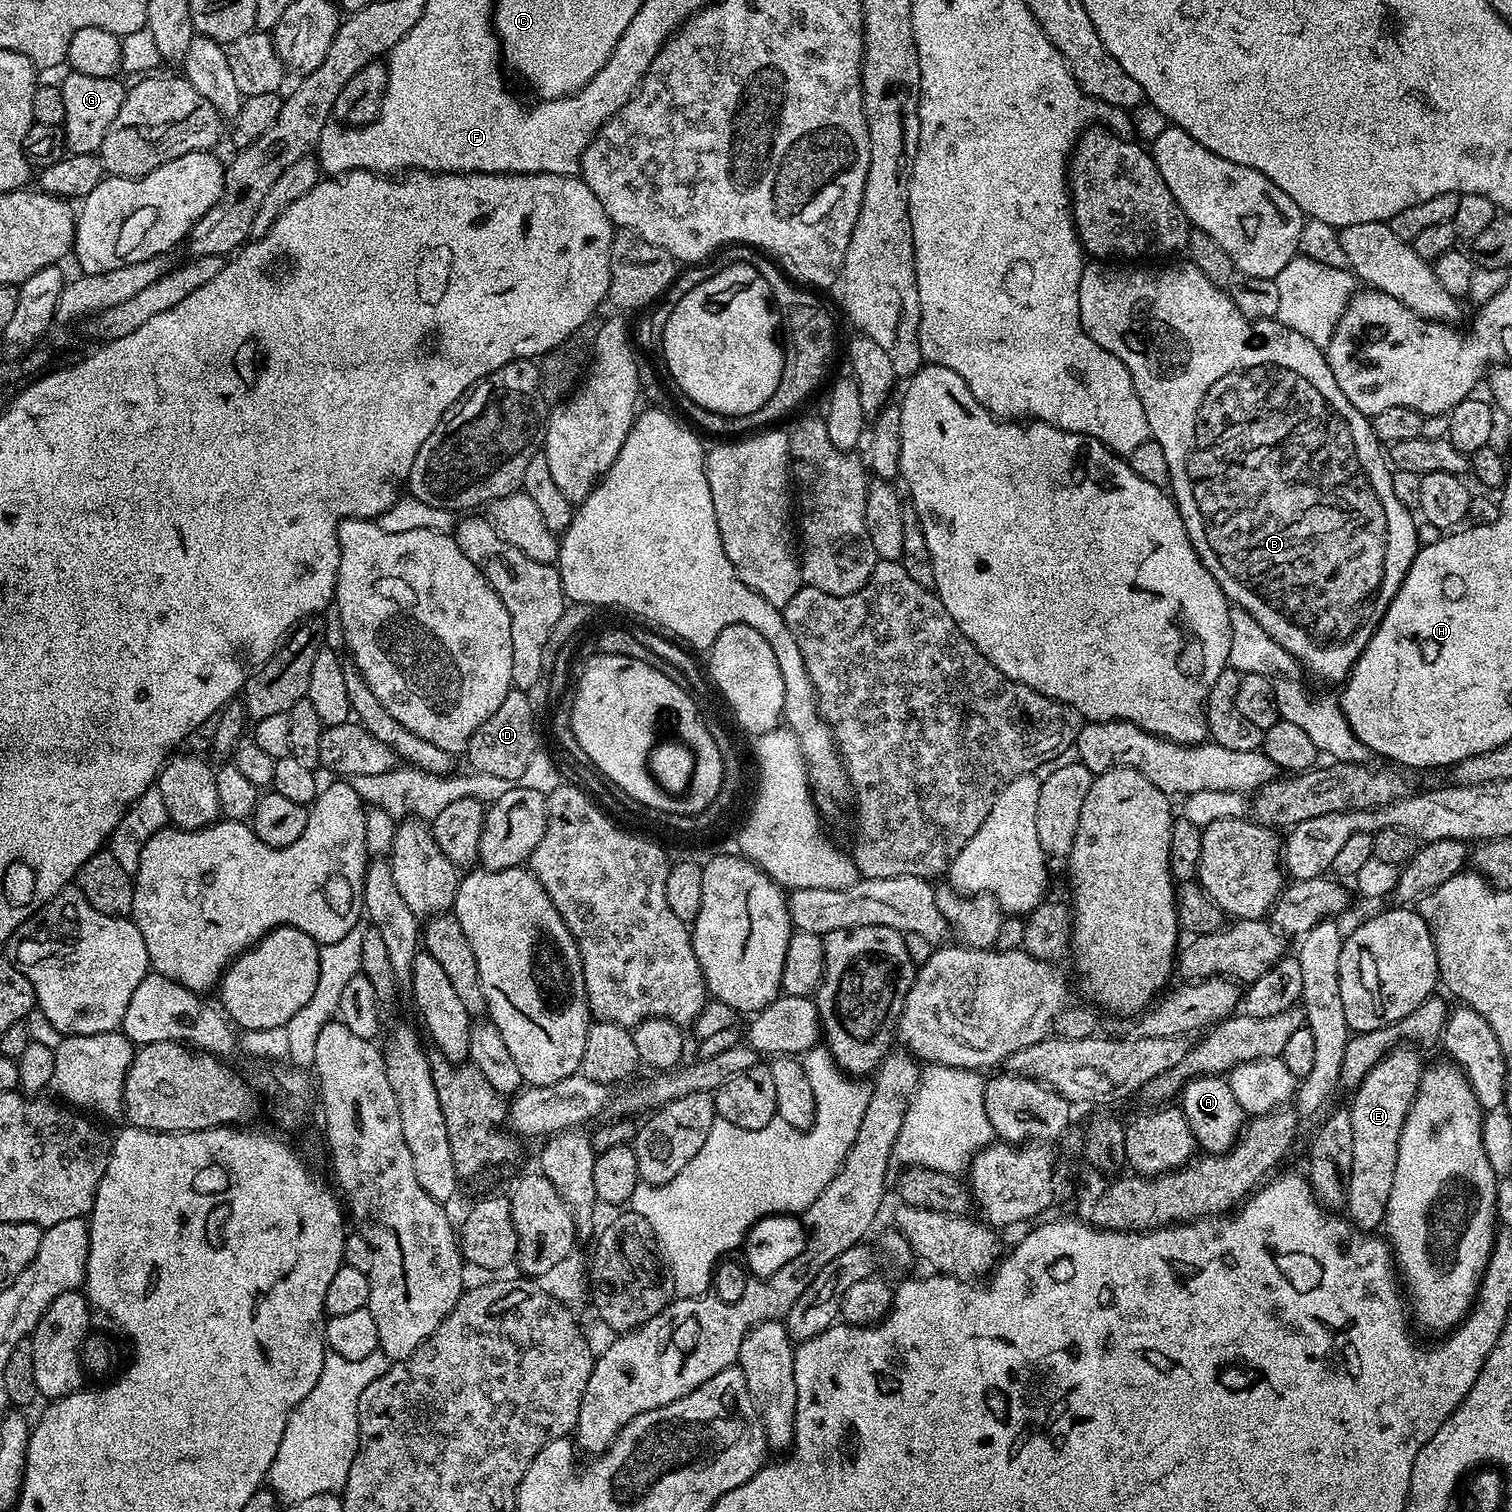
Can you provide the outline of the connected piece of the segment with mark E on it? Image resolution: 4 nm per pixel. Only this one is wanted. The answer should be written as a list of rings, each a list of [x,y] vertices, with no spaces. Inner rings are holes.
[[[1412,1046],[1393,1048],[1351,1093],[1348,1113],[1354,1130],[1354,1163],[1348,1179],[1346,1216],[1364,1234],[1379,1229],[1384,1222],[1390,1186],[1394,1184],[1394,1162],[1398,1162],[1398,1138],[1420,1085],[1422,1063],[1416,1051]]]

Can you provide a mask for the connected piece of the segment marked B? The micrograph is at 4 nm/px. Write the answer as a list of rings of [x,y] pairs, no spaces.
[[[1104,262],[1085,263],[1078,282],[1078,314],[1082,330],[1086,330],[1102,350],[1110,350],[1110,354],[1130,370],[1134,390],[1138,390],[1142,410],[1146,410],[1151,439],[1166,450],[1172,479],[1170,495],[1176,501],[1186,534],[1202,566],[1214,574],[1214,582],[1218,582],[1235,607],[1246,610],[1250,618],[1254,618],[1254,622],[1258,622],[1258,626],[1262,626],[1262,630],[1266,630],[1266,634],[1307,671],[1309,668],[1324,680],[1347,681],[1349,672],[1358,662],[1362,650],[1366,650],[1422,547],[1422,540],[1416,537],[1413,513],[1398,502],[1398,494],[1394,494],[1392,485],[1392,472],[1372,429],[1372,421],[1354,407],[1350,398],[1342,394],[1338,382],[1334,382],[1325,349],[1314,346],[1314,342],[1310,342],[1310,338],[1302,338],[1302,334],[1294,334],[1294,330],[1275,318],[1248,320],[1238,306],[1234,306],[1225,289],[1214,286],[1198,266],[1183,263],[1173,268],[1107,268]]]

